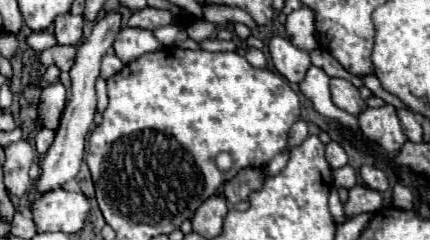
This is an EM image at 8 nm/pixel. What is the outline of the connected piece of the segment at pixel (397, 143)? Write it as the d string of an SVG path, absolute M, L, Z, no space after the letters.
M385 104L381 108L365 108L359 114L359 126L365 138L369 138L385 154L395 154L405 144L405 134L399 124L397 112L393 106Z

